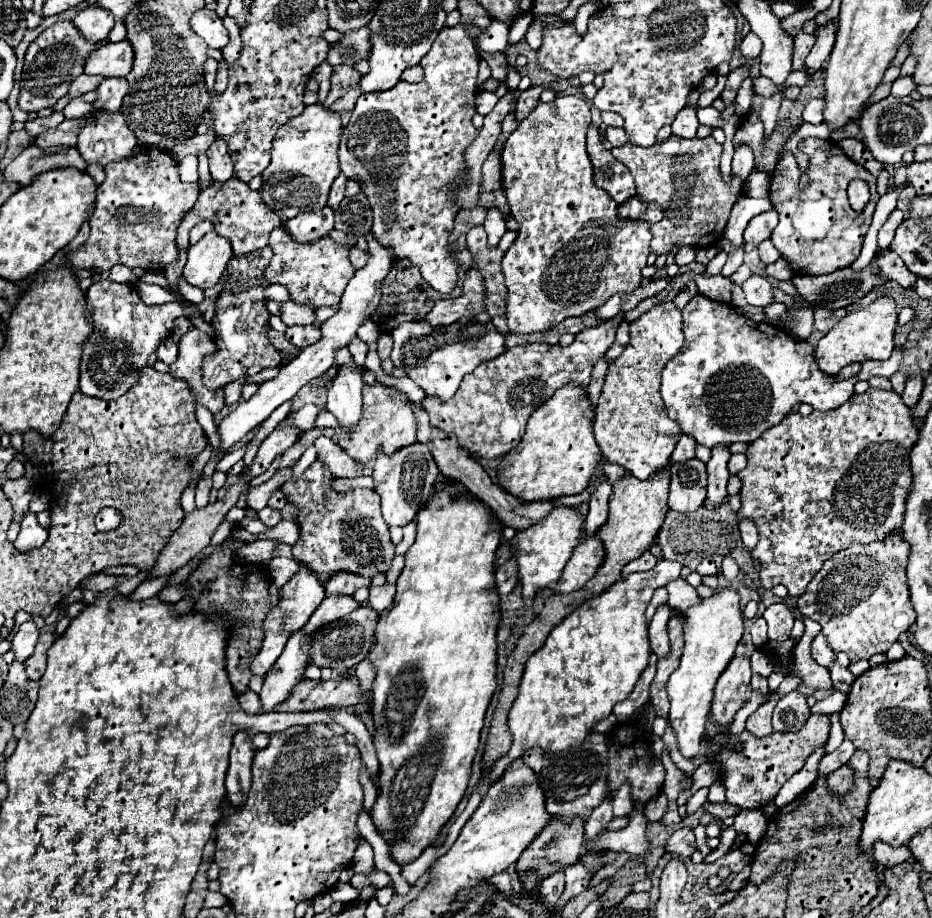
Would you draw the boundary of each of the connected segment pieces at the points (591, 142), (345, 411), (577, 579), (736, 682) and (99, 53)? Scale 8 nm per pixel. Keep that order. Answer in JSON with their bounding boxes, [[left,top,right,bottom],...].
[[586,124,636,204],[328,368,362,432],[552,536,604,592],[712,656,750,728],[84,40,134,78]]

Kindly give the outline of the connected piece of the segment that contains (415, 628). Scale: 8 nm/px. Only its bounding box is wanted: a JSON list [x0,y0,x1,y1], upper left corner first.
[368,492,502,866]

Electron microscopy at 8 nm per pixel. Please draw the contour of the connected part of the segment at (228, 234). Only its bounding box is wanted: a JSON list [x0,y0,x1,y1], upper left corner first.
[176,176,282,256]

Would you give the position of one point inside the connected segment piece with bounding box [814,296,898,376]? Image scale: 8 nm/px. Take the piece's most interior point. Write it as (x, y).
(868, 334)

